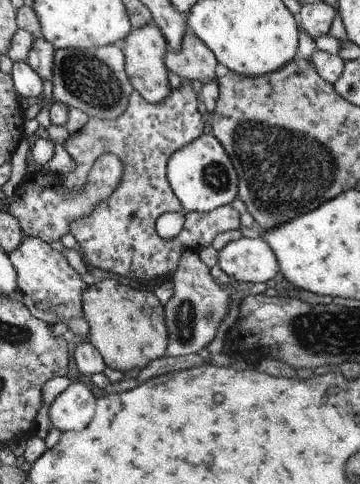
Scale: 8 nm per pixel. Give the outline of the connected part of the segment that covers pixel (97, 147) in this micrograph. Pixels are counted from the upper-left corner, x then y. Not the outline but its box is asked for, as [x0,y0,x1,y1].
[63,81,241,280]

